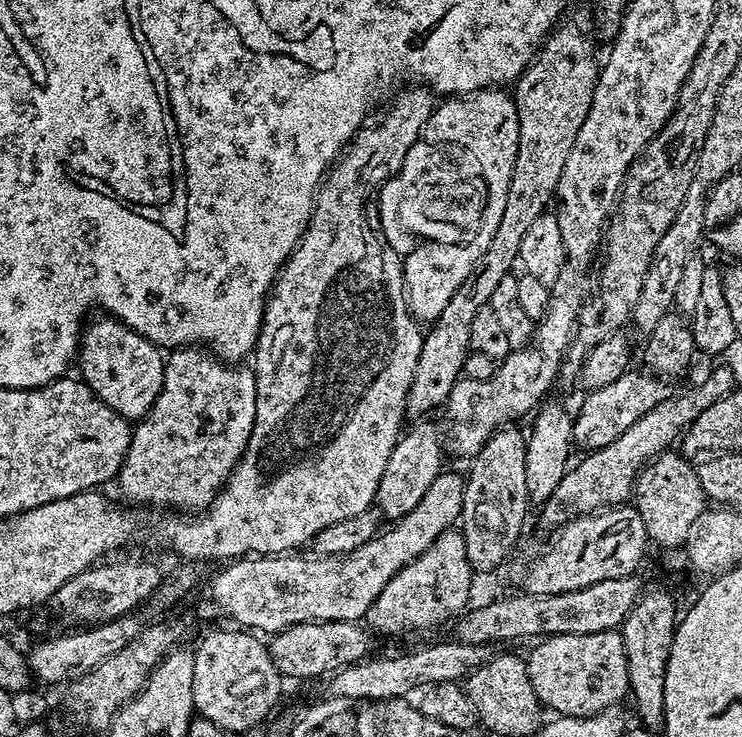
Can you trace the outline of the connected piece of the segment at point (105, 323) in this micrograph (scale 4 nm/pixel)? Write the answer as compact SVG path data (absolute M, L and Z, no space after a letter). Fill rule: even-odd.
M100 318L87 325L78 349L79 375L88 389L110 410L123 416L129 422L143 420L152 409L158 394L162 390L164 361L161 349L134 329L127 328L115 318Z

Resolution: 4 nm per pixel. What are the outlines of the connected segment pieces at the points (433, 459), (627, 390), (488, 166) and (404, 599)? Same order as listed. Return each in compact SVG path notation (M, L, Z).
M428 422L413 423L416 425L401 435L390 454L390 462L386 462L386 470L382 470L374 504L385 521L395 522L410 514L410 510L422 502L422 494L430 490L434 478L438 478L445 467L446 449L442 443L441 429L424 423Z
M643 371L624 372L614 382L610 382L610 386L602 386L585 395L584 405L581 406L580 413L575 413L572 421L572 438L577 445L580 443L584 450L595 450L614 442L618 434L626 434L634 422L638 422L644 414L650 414L650 410L668 399L670 389L664 385L667 383L651 371Z
M497 86L445 99L440 102L444 104L437 103L433 107L432 116L424 125L432 140L456 140L456 144L468 144L468 148L480 156L480 164L484 164L484 172L488 172L488 184L492 184L492 204L488 204L488 216L484 216L484 228L488 228L488 232L492 232L492 228L498 230L502 210L506 210L506 194L516 165L520 133L515 99L504 92L507 91Z
M449 530L414 562L410 562L390 582L386 590L374 598L366 617L366 624L373 633L385 632L396 636L399 632L424 632L436 628L448 619L459 617L469 607L468 595L472 592L474 571L467 560L466 542L460 530Z

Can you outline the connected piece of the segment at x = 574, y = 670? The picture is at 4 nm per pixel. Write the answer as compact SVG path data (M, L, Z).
M619 631L599 632L598 634L562 634L539 641L540 644L526 656L530 686L545 709L553 708L553 713L562 716L597 716L617 707L620 699L629 695L628 666L623 638Z

